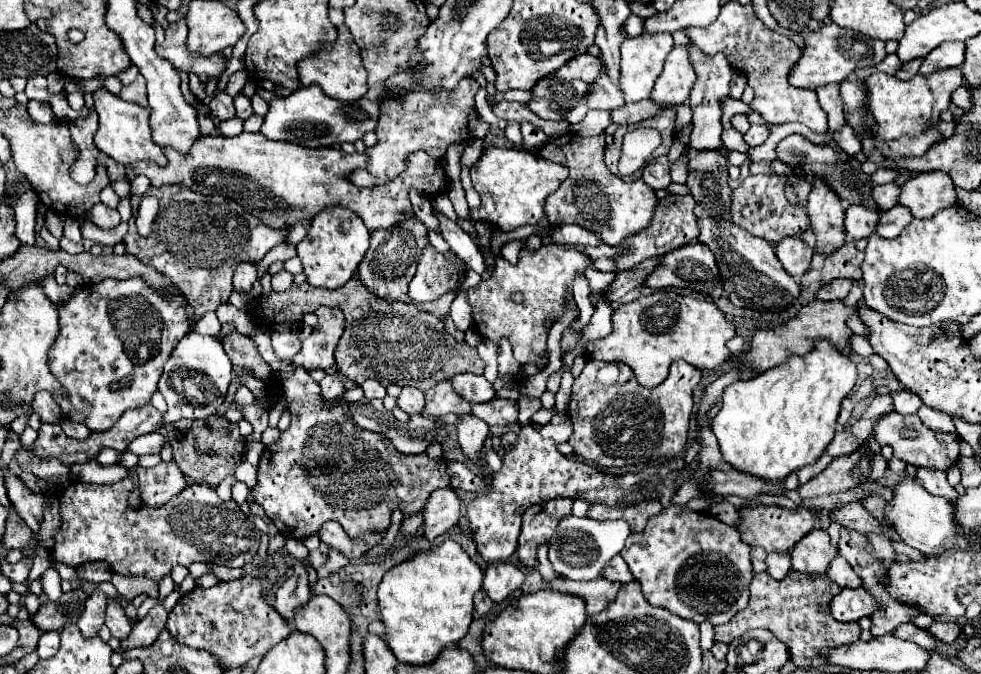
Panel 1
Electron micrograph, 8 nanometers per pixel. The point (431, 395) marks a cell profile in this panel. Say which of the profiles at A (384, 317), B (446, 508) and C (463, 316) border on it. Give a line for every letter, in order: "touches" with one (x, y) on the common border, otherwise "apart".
A: touches (436, 383)
B: apart
C: apart

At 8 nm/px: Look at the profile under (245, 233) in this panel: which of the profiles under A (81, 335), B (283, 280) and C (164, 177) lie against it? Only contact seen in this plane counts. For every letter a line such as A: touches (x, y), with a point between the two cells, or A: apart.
A: touches (183, 294)
B: apart
C: touches (221, 195)

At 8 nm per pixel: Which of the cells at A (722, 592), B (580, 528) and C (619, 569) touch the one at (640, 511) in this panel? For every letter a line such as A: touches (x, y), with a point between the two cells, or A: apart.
A: touches (646, 523)
B: touches (628, 525)
C: apart

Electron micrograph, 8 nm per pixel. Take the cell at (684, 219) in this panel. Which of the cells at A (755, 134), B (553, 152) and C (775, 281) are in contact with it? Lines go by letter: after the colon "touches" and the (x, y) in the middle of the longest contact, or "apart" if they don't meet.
A: apart
B: touches (648, 224)
C: touches (695, 215)

